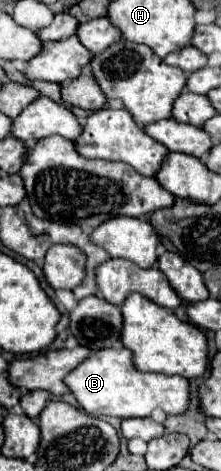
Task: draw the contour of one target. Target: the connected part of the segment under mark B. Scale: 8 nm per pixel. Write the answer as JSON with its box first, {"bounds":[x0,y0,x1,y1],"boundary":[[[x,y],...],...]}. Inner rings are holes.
{"bounds":[65,348,191,418],"boundary":[[[107,348],[95,356],[89,356],[89,360],[81,362],[67,378],[65,384],[75,394],[77,402],[83,406],[83,410],[91,416],[117,416],[117,418],[145,418],[151,416],[155,408],[161,408],[165,414],[185,414],[191,402],[189,394],[189,380],[183,376],[163,376],[153,372],[141,372],[133,364],[133,354],[127,352],[127,348]]]}

